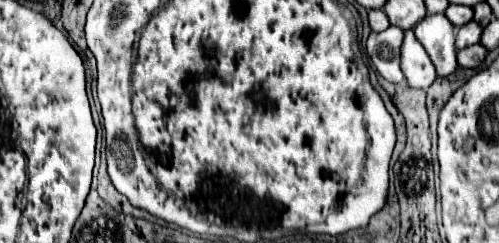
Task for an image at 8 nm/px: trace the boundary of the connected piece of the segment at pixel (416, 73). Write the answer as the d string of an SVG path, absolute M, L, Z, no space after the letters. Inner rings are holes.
M412 30L404 32L404 40L400 48L400 62L402 62L404 78L410 88L426 90L436 80L436 70Z

